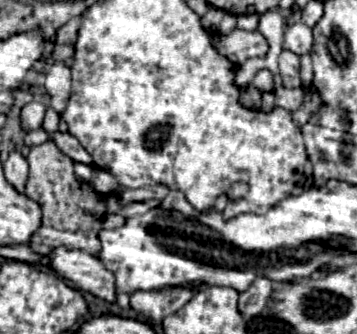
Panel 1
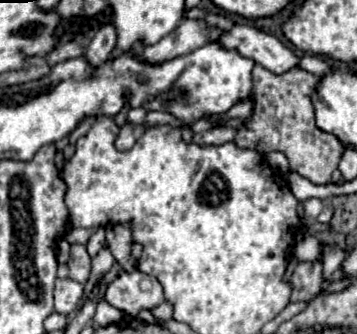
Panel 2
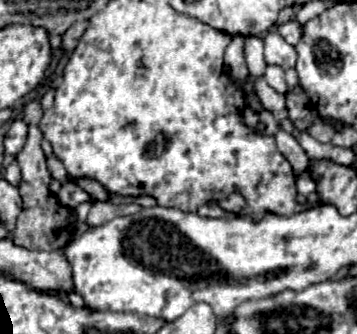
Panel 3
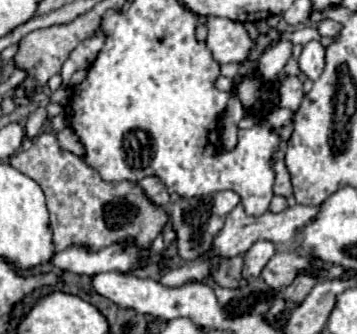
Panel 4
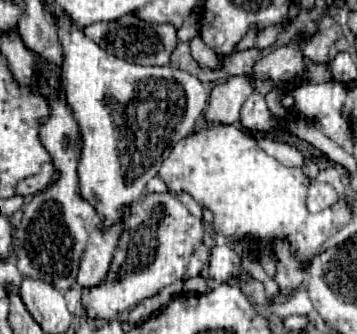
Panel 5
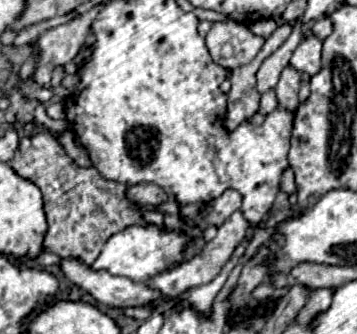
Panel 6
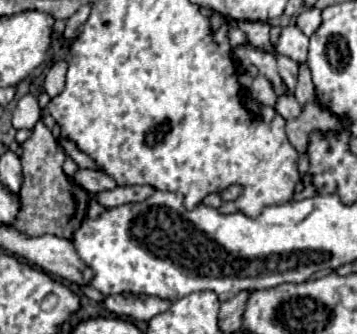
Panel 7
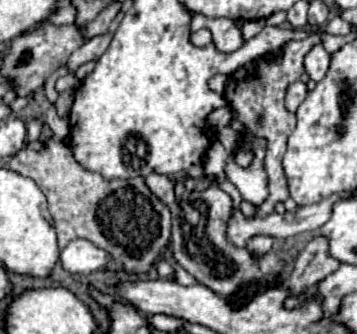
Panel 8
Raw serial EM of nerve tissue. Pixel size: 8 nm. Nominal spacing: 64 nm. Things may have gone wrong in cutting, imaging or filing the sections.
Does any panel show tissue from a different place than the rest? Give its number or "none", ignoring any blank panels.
5

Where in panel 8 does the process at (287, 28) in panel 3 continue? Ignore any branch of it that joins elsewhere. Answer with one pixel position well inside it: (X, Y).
(337, 27)

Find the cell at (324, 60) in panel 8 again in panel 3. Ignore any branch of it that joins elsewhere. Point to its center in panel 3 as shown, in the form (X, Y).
(278, 52)

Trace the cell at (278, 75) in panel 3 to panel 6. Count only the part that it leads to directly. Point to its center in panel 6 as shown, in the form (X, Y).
(288, 90)

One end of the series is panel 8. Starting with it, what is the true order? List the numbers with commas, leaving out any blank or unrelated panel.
8, 4, 6, 2, 1, 7, 3

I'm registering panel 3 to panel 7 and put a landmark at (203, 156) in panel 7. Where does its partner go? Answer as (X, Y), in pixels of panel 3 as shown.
(197, 170)

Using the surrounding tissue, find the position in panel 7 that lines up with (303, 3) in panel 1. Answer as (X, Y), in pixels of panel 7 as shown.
(306, 13)

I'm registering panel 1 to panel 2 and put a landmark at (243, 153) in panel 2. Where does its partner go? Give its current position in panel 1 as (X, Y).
(121, 176)

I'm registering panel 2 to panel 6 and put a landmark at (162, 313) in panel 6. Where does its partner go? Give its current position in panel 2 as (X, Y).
(179, 20)

